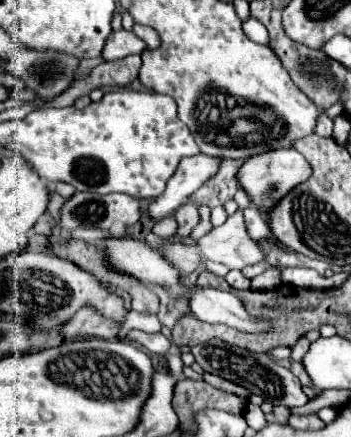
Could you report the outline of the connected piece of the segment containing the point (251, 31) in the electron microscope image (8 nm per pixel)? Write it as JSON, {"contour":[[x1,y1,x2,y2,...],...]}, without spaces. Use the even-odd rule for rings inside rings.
{"contour":[[247,17,243,21,243,31,249,37,253,37,253,41,259,41,259,43,267,45,267,29,265,29,265,25,261,21,255,21,253,17]]}

